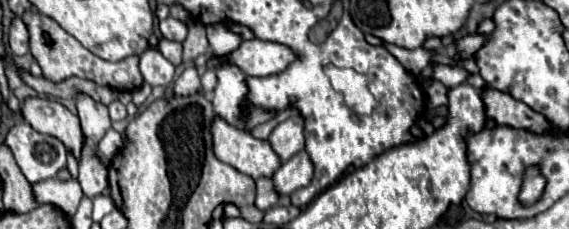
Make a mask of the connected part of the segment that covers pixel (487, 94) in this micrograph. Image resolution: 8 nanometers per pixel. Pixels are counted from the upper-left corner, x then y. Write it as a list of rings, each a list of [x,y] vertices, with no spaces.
[[[484,87],[480,91],[480,97],[484,101],[486,117],[496,121],[498,125],[510,125],[510,127],[528,129],[534,133],[542,133],[550,129],[548,121],[540,113],[532,111],[528,105],[524,105],[522,101],[514,99],[508,93],[502,93],[492,87]]]

